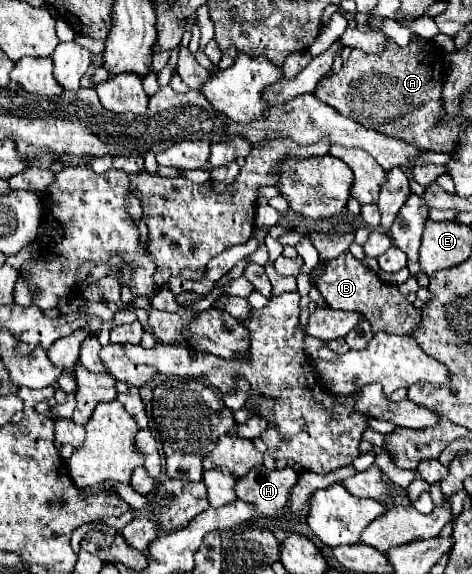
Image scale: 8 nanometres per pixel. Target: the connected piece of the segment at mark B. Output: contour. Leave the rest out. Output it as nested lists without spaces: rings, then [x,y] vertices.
[[[342,253],[338,259],[332,259],[326,263],[324,273],[318,277],[316,287],[328,307],[362,313],[366,321],[370,323],[372,331],[384,331],[394,335],[412,335],[414,329],[420,327],[420,309],[416,309],[412,303],[406,301],[404,295],[396,287],[390,287],[378,279],[374,271],[364,267],[352,253]]]

